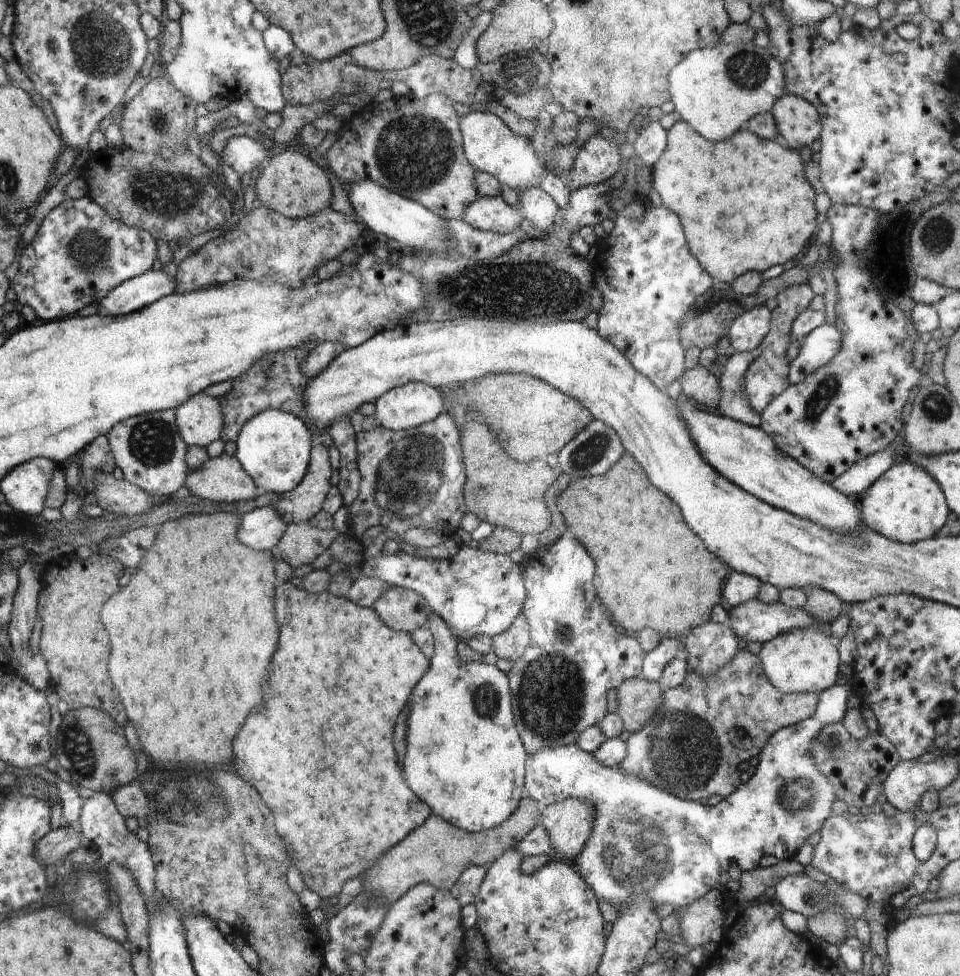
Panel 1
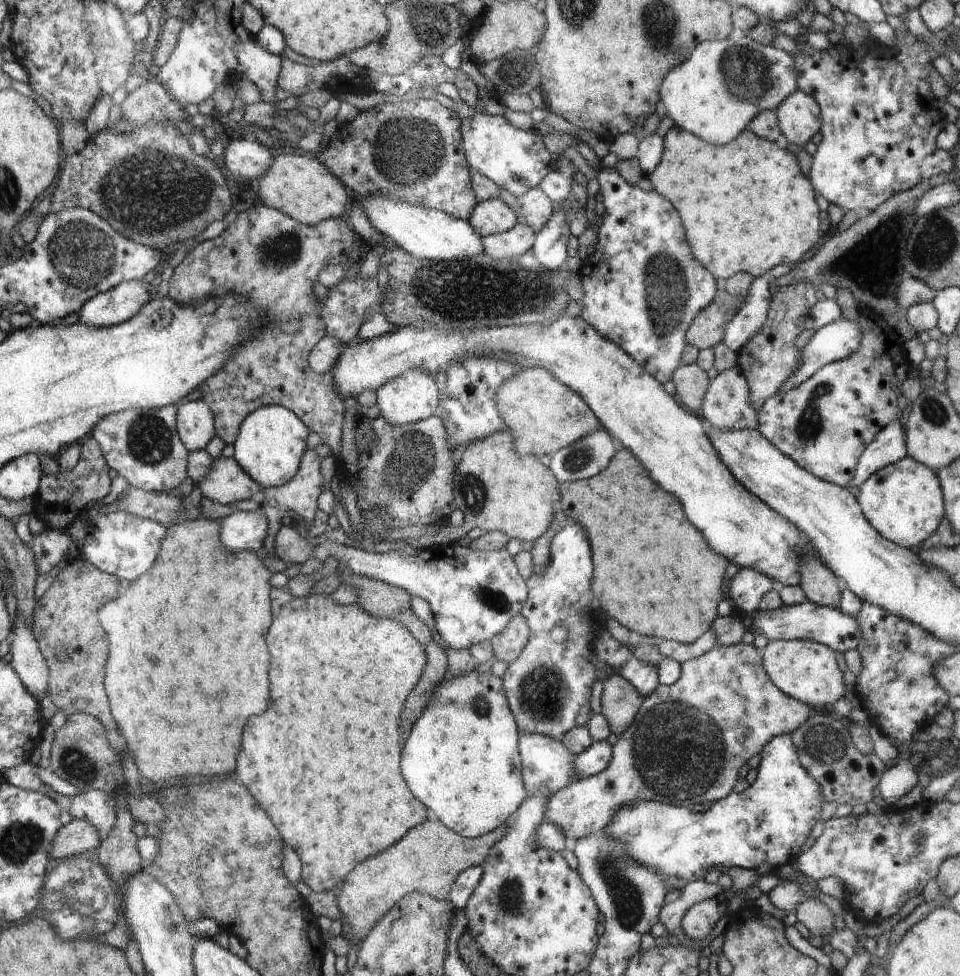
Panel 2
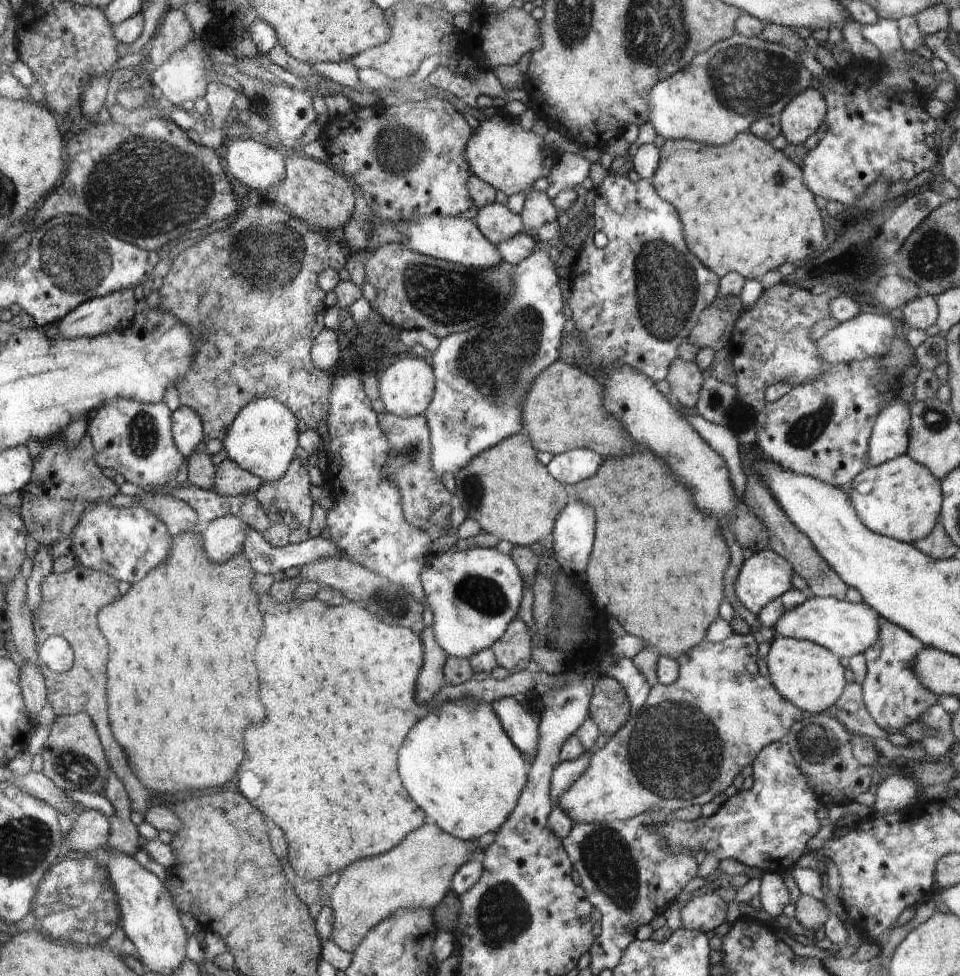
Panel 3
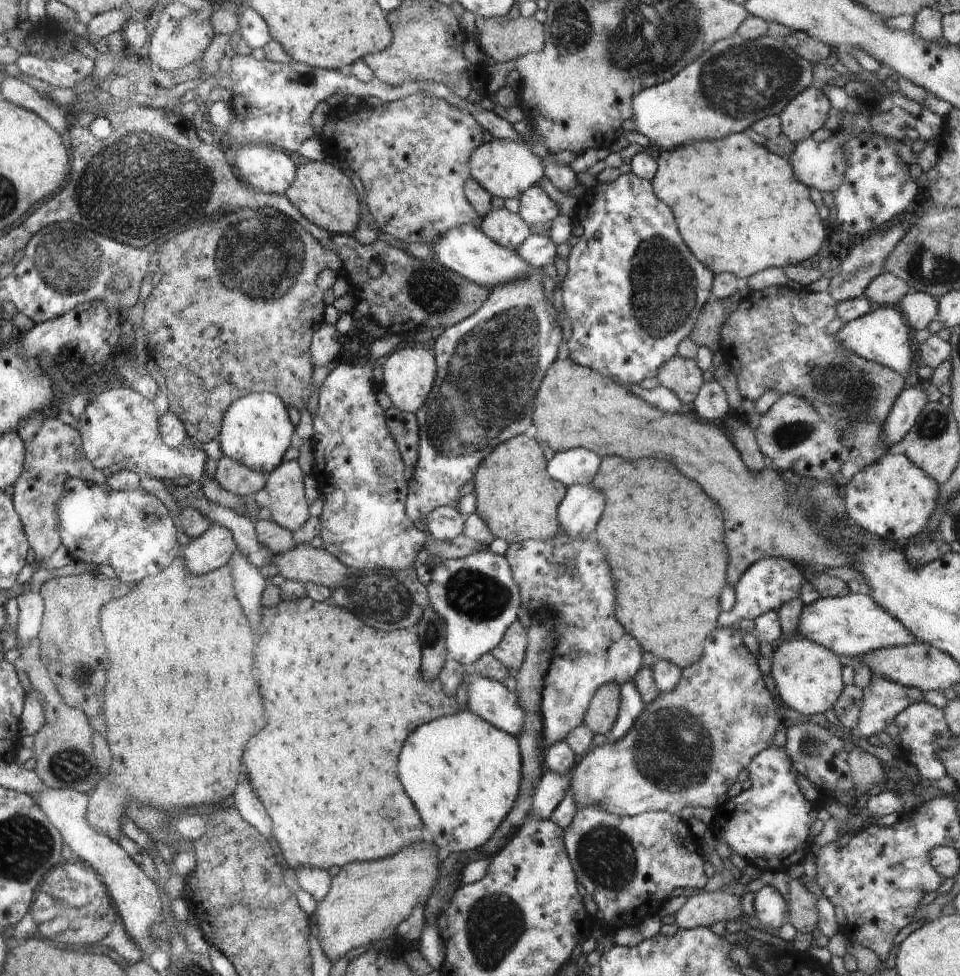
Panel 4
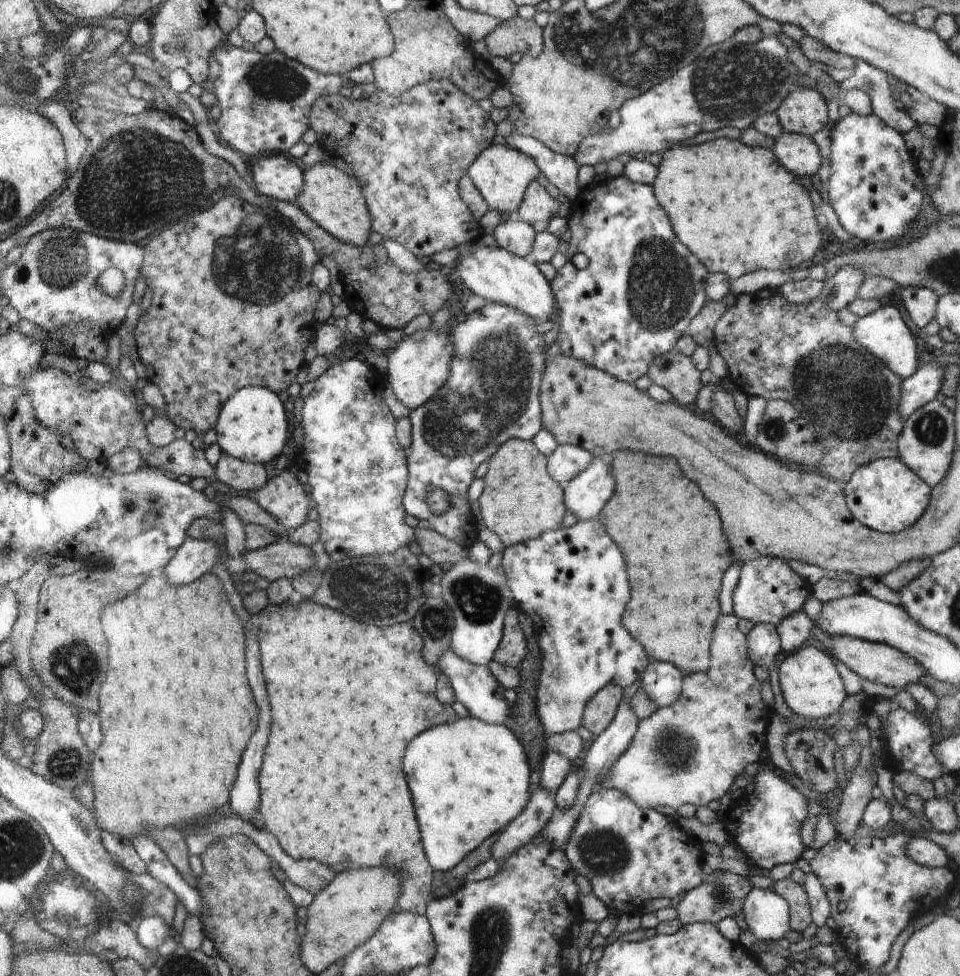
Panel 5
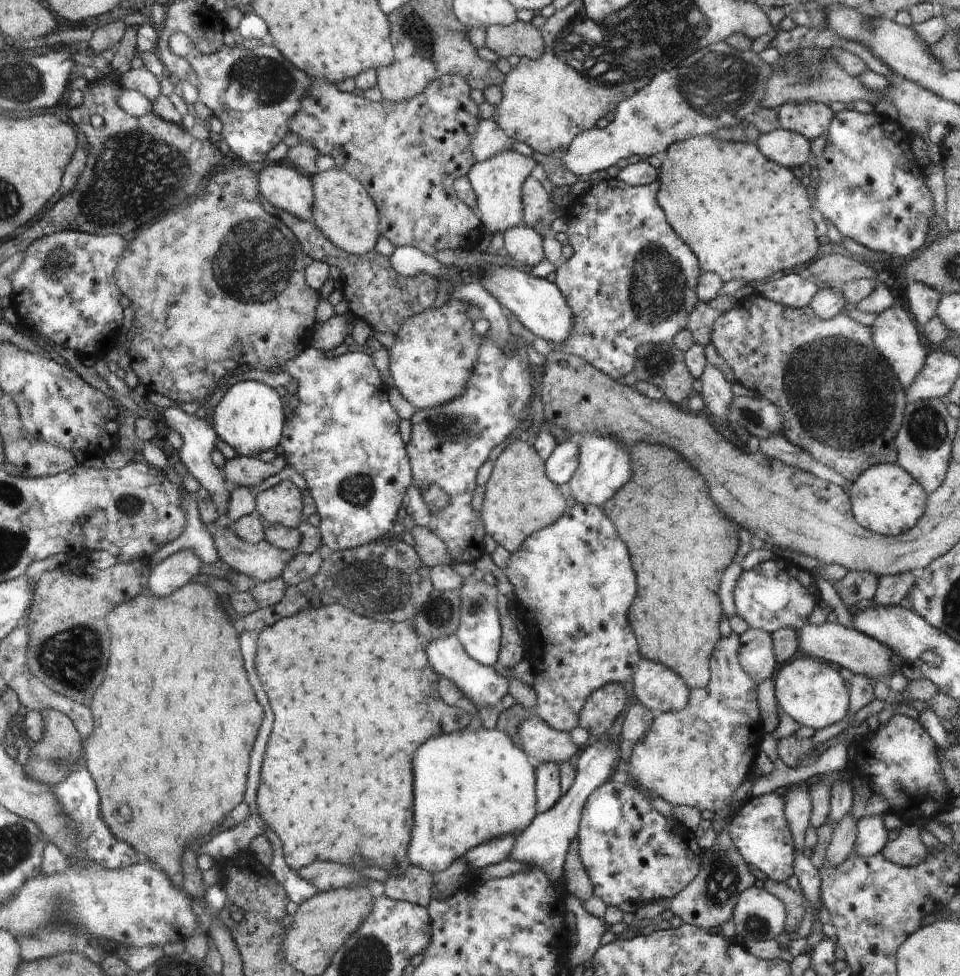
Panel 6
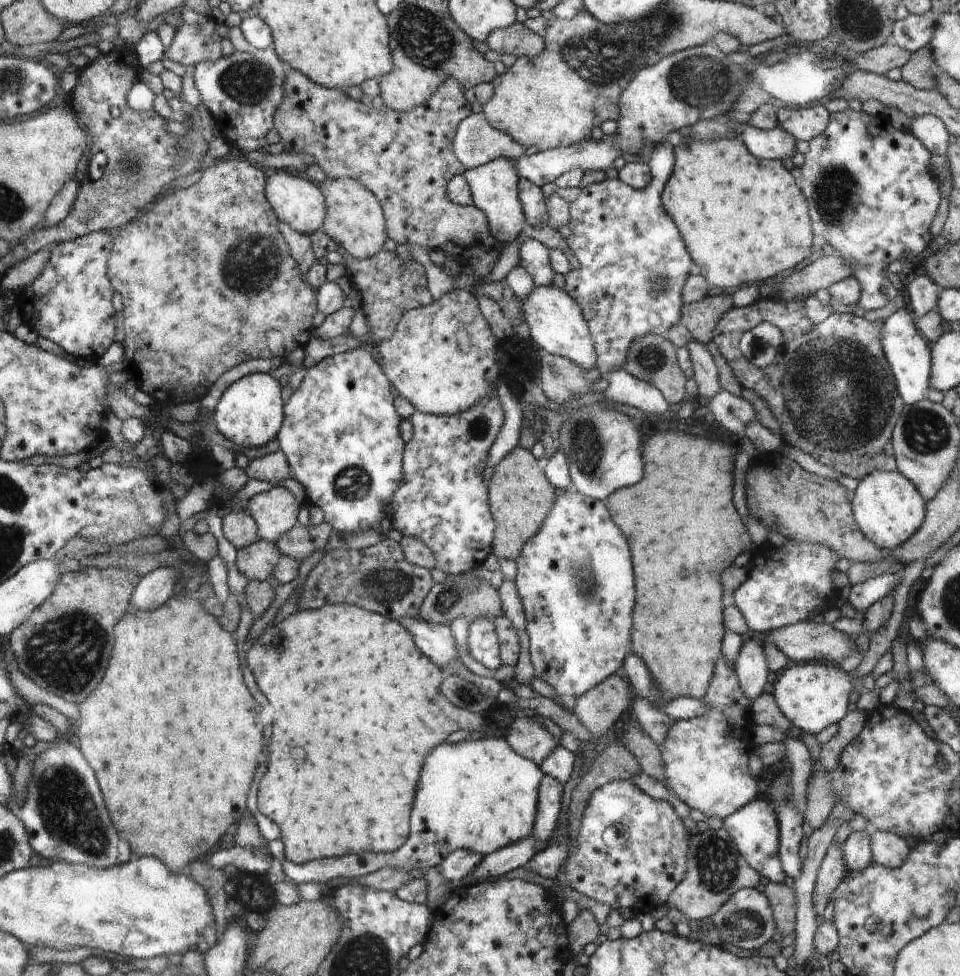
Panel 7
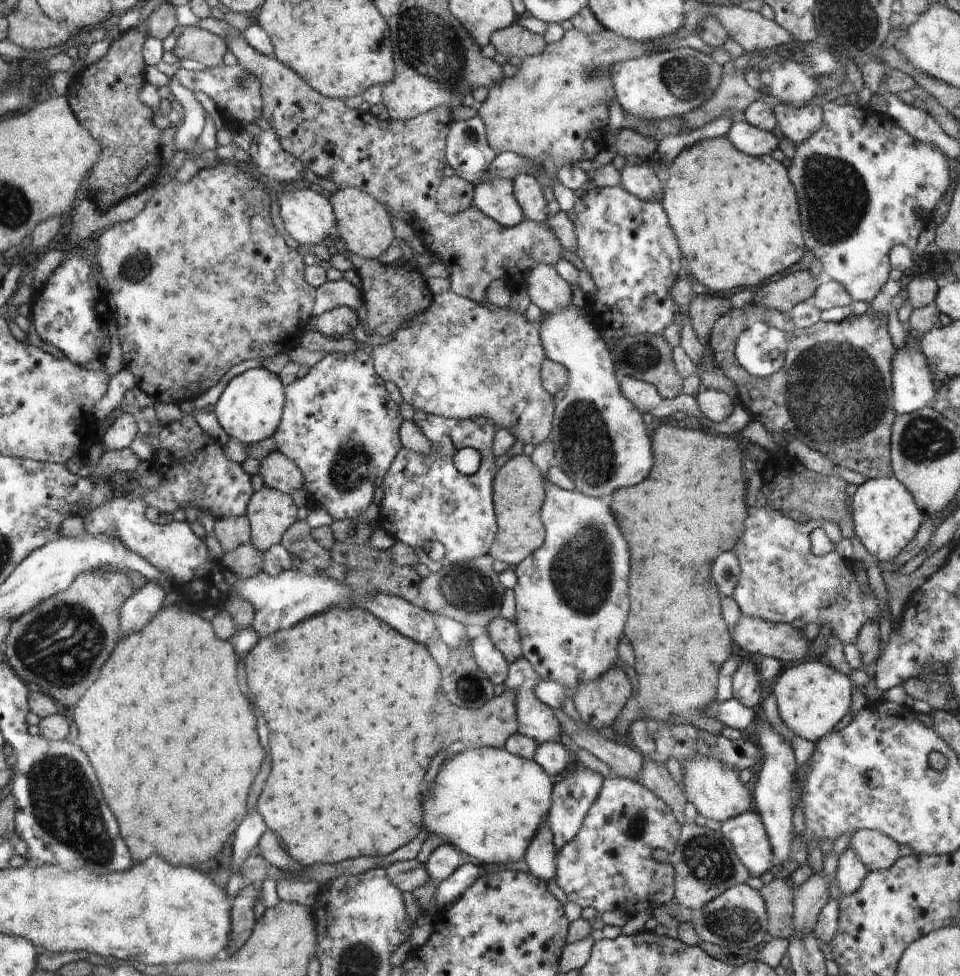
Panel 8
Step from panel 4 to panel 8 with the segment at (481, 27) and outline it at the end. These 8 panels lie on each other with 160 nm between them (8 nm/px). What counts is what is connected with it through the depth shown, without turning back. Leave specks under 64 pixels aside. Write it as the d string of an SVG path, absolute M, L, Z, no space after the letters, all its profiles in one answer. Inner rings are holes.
M515 23L499 29L492 35L491 46L502 56L518 57L522 60L540 55L545 50L545 38L534 34Z

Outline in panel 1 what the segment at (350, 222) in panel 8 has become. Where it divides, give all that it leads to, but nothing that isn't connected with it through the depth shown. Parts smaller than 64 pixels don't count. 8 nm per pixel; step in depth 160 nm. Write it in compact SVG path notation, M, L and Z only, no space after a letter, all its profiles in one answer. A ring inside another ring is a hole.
M296 150L280 152L264 165L256 180L255 194L262 207L275 210L291 219L301 219L318 212L322 206L331 203L333 195L329 178L310 158Z

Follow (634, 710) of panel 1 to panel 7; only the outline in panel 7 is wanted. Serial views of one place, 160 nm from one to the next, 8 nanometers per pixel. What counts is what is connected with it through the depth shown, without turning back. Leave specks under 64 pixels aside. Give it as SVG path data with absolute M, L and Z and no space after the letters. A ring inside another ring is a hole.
M614 674L601 685L594 686L589 693L577 699L573 712L588 728L595 740L600 740L630 706L628 684Z

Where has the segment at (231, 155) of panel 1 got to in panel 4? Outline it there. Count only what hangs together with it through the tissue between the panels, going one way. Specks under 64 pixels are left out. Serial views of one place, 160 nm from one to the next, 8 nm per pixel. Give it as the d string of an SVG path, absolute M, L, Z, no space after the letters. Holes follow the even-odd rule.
M264 143L239 147L234 162L245 181L263 193L284 194L296 176L296 164Z

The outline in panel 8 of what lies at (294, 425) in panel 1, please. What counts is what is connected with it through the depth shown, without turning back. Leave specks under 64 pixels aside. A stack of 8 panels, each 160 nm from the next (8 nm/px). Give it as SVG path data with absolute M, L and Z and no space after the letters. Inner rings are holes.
M264 367L246 370L232 378L215 405L216 417L229 438L241 444L255 445L266 441L281 425L282 406L284 406L284 386L276 374Z

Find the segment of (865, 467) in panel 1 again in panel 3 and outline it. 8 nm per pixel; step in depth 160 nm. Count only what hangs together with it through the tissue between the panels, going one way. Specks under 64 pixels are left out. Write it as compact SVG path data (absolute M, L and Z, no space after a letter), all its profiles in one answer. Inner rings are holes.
M901 400L883 406L876 417L865 466L878 466L907 452L911 412Z

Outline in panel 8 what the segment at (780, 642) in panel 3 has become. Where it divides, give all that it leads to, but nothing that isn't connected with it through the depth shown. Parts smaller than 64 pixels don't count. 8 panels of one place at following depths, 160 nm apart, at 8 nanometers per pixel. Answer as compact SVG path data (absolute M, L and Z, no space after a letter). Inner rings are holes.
M823 659L802 662L798 666L783 669L774 686L774 698L778 701L778 715L795 736L807 741L820 741L841 722L851 708L853 683L848 675L835 670Z

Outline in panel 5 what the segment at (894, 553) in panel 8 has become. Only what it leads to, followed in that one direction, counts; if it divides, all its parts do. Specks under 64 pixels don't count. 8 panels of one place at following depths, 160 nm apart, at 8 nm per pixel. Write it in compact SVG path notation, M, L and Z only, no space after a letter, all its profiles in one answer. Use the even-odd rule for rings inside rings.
M899 458L878 459L858 468L842 486L853 519L871 530L897 534L912 527L930 503L931 488Z

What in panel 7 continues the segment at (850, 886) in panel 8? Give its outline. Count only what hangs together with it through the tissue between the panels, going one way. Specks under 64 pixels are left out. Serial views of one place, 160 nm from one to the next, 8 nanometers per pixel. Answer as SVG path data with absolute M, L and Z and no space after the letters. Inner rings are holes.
M869 829L852 832L842 845L844 864L849 872L862 872L873 863Z

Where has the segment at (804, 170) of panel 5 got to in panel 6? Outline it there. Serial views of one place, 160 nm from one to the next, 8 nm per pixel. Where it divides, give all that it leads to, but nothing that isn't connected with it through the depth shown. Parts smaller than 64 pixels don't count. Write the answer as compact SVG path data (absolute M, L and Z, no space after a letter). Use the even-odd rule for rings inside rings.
M781 127L767 134L760 133L755 144L768 160L774 160L790 170L795 166L801 167L810 158L811 142Z

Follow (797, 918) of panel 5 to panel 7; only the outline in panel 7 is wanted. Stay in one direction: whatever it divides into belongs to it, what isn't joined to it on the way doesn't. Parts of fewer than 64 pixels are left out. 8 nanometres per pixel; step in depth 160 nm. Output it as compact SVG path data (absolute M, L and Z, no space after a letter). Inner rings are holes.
M785 882L769 883L763 892L772 908L775 930L783 938L795 931L797 900Z

